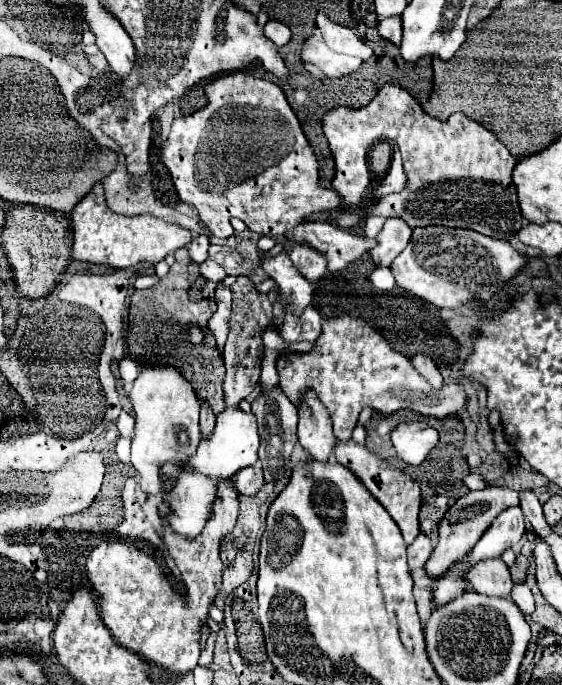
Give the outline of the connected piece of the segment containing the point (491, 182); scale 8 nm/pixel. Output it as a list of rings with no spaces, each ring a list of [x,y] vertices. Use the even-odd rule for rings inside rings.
[[[383,85],[375,99],[359,109],[337,107],[331,109],[323,117],[323,131],[329,141],[329,149],[335,161],[335,177],[331,187],[341,197],[341,210],[336,222],[343,227],[347,217],[353,217],[358,224],[365,217],[381,215],[381,217],[401,217],[411,229],[425,227],[425,225],[445,225],[445,227],[463,227],[477,233],[483,233],[493,239],[507,241],[509,237],[517,235],[523,223],[521,209],[517,203],[515,185],[511,181],[511,171],[517,163],[515,157],[507,151],[497,137],[483,129],[483,125],[467,119],[463,113],[453,113],[447,123],[427,115],[421,105],[399,85]],[[379,141],[397,141],[403,157],[403,169],[407,175],[407,183],[401,193],[371,197],[371,167],[369,167],[369,153],[375,143]]]

